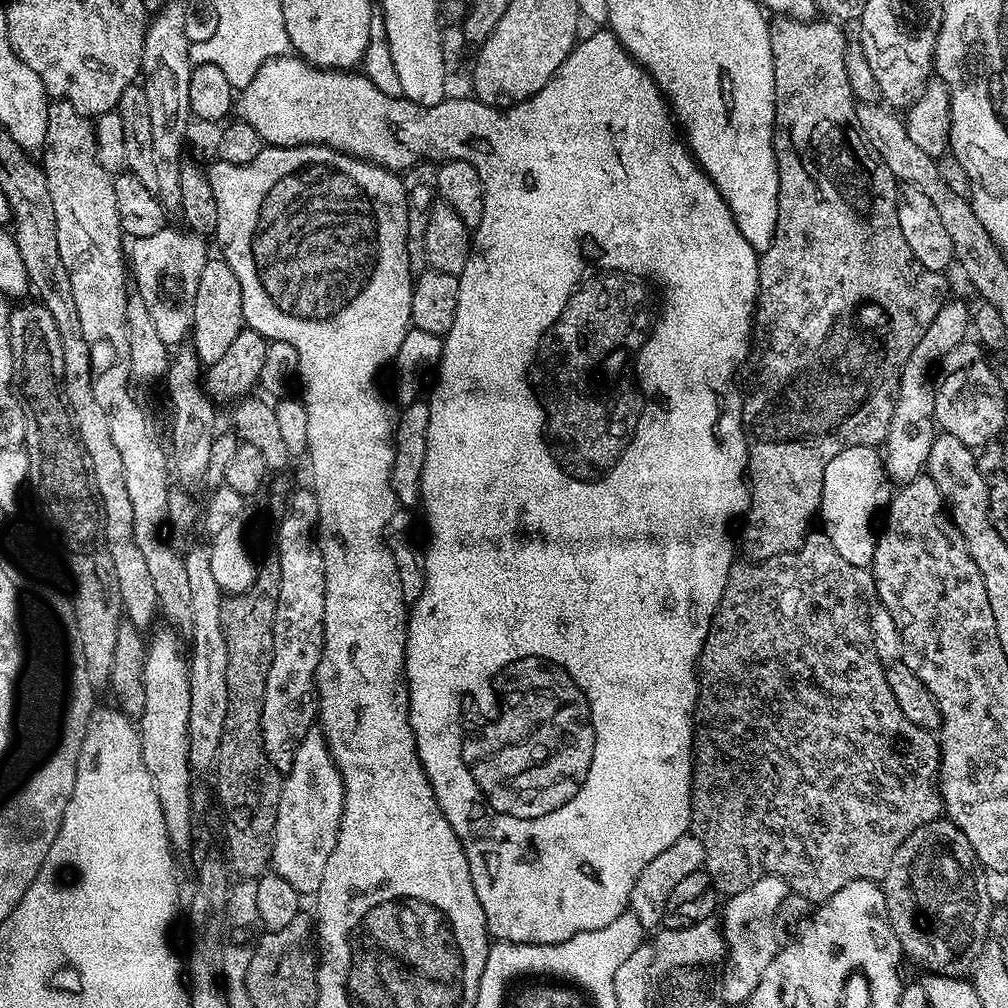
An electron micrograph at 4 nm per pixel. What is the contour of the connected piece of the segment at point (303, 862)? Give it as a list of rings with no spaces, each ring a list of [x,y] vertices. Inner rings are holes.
[[[313,730],[302,738],[280,785],[280,801],[274,822],[271,871],[277,872],[294,890],[314,894],[322,882],[322,870],[336,845],[344,809],[344,783],[332,761],[324,733]]]

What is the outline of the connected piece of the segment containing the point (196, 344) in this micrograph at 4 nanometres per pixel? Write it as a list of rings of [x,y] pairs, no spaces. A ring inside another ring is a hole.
[[[210,258],[206,266],[202,266],[202,278],[198,278],[198,290],[192,303],[192,326],[190,329],[190,345],[197,354],[200,363],[211,366],[230,350],[230,342],[245,327],[242,314],[242,286],[238,286],[238,278],[234,278],[234,270],[223,258]]]

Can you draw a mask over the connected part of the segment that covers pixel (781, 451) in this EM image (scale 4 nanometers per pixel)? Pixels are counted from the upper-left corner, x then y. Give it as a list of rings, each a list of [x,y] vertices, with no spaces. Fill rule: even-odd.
[[[776,16],[768,25],[768,29],[770,30],[770,54],[774,58],[774,98],[776,99],[776,129],[774,130],[772,145],[774,146],[776,165],[778,166],[778,190],[780,193],[778,194],[778,222],[774,230],[774,242],[770,246],[770,250],[766,250],[759,257],[760,273],[758,274],[758,286],[760,289],[756,291],[754,323],[750,337],[750,365],[752,364],[753,372],[752,389],[746,392],[742,400],[744,405],[744,441],[748,444],[748,470],[746,479],[750,489],[750,507],[742,520],[742,523],[744,523],[743,555],[752,560],[765,560],[771,556],[777,556],[780,552],[793,552],[795,548],[800,548],[804,545],[805,535],[810,528],[808,523],[811,520],[815,521],[820,511],[822,478],[826,474],[826,466],[830,466],[830,461],[837,454],[842,454],[842,450],[846,450],[850,446],[862,446],[863,444],[871,444],[873,446],[883,445],[890,428],[890,418],[894,414],[896,395],[900,389],[900,371],[906,366],[906,360],[910,358],[910,354],[914,354],[914,346],[918,346],[918,341],[922,339],[922,334],[926,334],[926,326],[930,326],[930,322],[934,322],[934,314],[938,314],[938,310],[946,302],[943,280],[945,277],[934,270],[926,270],[926,266],[922,266],[922,262],[918,262],[918,258],[914,258],[914,253],[910,251],[910,246],[902,234],[902,226],[898,226],[898,202],[900,201],[901,189],[898,187],[896,176],[886,166],[886,162],[882,162],[882,158],[878,158],[878,154],[868,145],[867,138],[864,137],[864,133],[858,127],[858,114],[856,113],[858,101],[853,96],[852,87],[846,78],[846,62],[844,61],[850,40],[849,37],[844,37],[844,32],[840,28],[843,27],[839,23],[833,22],[828,18],[795,20],[789,16]]]

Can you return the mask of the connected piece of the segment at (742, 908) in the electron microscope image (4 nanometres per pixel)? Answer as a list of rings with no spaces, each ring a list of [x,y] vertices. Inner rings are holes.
[[[764,876],[758,882],[754,882],[754,886],[746,886],[746,890],[723,901],[722,931],[726,963],[722,969],[720,990],[725,1005],[743,1005],[754,994],[758,982],[762,982],[766,966],[770,966],[778,951],[776,915],[779,914],[787,896],[790,896],[790,889],[781,876]]]

